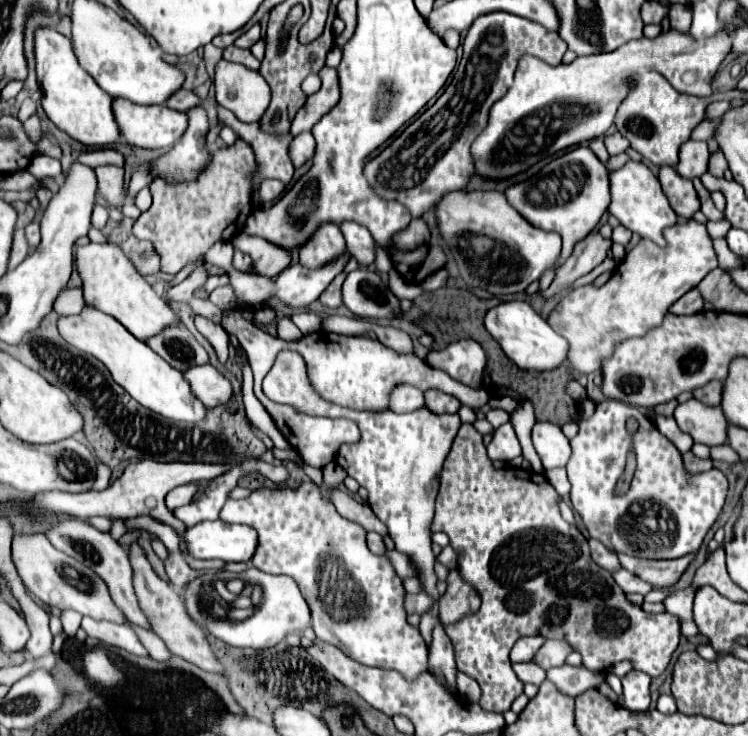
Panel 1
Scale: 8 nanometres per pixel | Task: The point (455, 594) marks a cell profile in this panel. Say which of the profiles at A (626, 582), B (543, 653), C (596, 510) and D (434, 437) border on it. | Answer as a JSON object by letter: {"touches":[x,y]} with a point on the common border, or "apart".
{"A":"apart","B":"apart","C":"apart","D":{"touches":[438,606]}}

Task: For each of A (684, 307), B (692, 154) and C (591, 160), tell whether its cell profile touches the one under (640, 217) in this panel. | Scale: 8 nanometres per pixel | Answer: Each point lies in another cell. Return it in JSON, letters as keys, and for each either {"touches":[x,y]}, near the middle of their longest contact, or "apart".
{"A":"apart","B":"apart","C":{"touches":[609,190]}}

